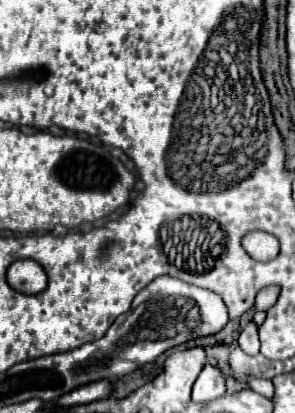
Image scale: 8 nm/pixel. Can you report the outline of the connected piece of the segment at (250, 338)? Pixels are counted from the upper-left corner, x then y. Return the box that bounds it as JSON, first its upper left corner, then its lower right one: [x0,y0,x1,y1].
[238,322,259,355]

